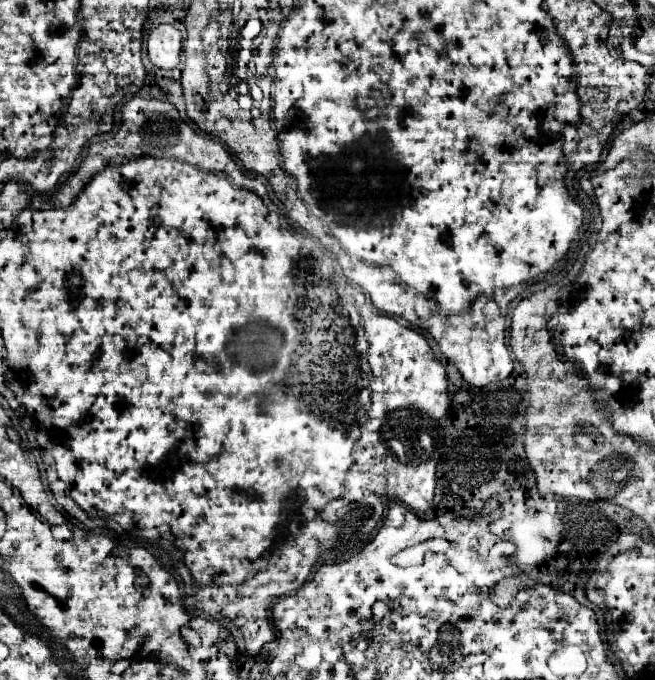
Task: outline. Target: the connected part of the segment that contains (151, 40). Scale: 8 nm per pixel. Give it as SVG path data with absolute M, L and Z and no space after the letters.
M159 24L147 38L149 60L163 70L175 68L181 60L181 32L171 24Z

